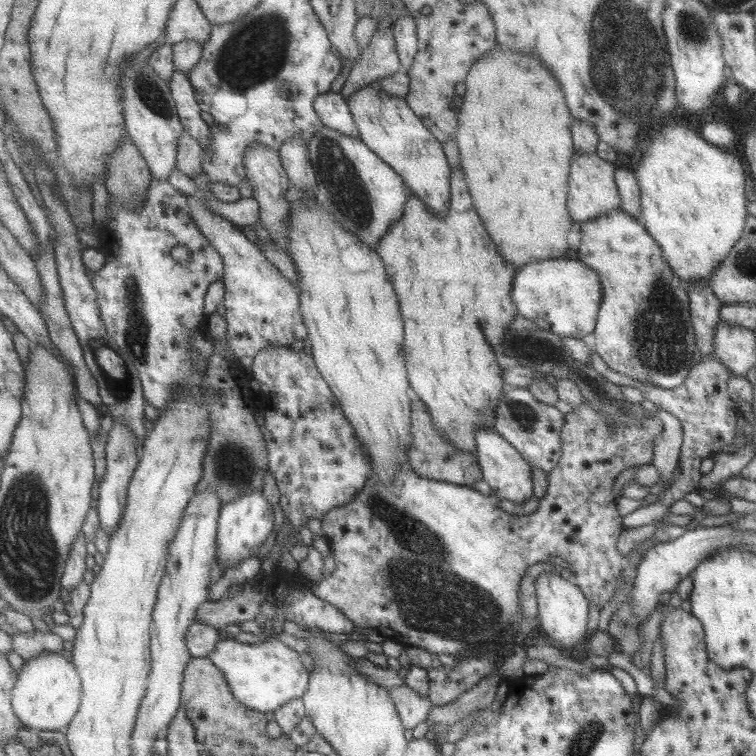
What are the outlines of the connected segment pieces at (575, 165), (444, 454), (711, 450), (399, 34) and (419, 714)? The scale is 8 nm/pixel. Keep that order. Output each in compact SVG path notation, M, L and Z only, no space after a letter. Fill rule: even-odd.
M575 152L570 167L567 198L567 207L573 222L586 223L603 214L621 210L621 196L617 189L615 172L614 164L598 157L596 153Z
M412 394L412 434L413 441L409 446L407 456L411 467L418 476L429 478L430 480L440 480L450 482L455 485L472 486L478 480L482 480L483 474L478 462L478 458L458 450L447 438L446 434L439 434L432 422L431 414L426 405Z
M592 348L592 361L590 365L602 374L604 378L610 380L618 386L632 386L639 388L645 399L653 402L659 409L667 410L680 419L683 426L683 443L681 446L681 455L679 456L680 475L676 476L672 484L663 492L662 498L654 502L653 505L644 505L634 510L626 516L623 516L623 523L626 528L640 528L648 524L659 523L676 501L684 499L688 492L698 492L698 486L702 473L700 473L700 463L704 458L711 458L720 450L730 447L737 438L736 423L740 416L737 404L730 398L727 382L732 375L730 371L720 363L715 357L702 357L698 364L694 364L688 377L676 388L663 389L652 384L644 384L633 378L624 376L611 370L604 360Z
M407 12L393 24L393 35L396 41L396 50L400 59L400 71L408 73L411 71L413 60L417 53L417 24Z
M406 684L389 690L389 693L405 730L413 731L418 724L425 722L430 716L430 710L435 707L429 697L420 697L418 692L414 692L414 689Z

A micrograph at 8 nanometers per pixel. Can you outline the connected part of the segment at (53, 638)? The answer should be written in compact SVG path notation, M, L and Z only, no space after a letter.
M35 631L35 633L13 632L13 639L18 654L24 660L32 660L38 658L45 651L54 653L62 653L66 648L66 640L54 632Z

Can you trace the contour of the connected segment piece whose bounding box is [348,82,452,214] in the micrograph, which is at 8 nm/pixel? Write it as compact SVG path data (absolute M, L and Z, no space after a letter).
M370 82L354 92L348 104L361 141L397 171L413 196L417 196L432 214L446 212L451 199L450 165L442 143L409 107L407 100L389 96Z

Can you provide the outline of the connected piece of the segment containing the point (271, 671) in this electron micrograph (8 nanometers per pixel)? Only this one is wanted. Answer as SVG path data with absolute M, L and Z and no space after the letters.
M227 636L218 645L218 648L209 656L225 672L233 686L234 694L240 702L246 703L253 710L268 713L282 709L286 703L303 698L311 687L311 672L305 665L303 654L290 648L288 644L279 640L278 636L270 637L268 641L261 643L248 644L240 642L233 637Z

